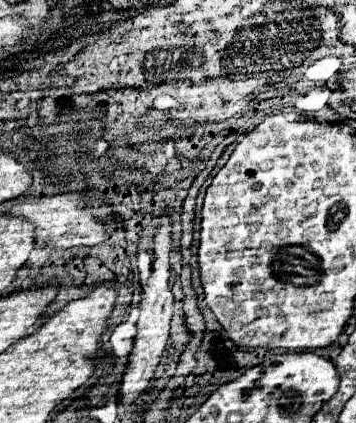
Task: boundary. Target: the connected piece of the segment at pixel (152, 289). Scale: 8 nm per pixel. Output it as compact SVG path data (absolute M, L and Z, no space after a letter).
M161 218L159 230L155 234L155 260L153 260L153 272L147 280L147 288L143 292L139 310L139 322L137 322L137 336L135 336L135 344L133 350L129 354L129 364L121 382L121 398L123 404L131 404L141 392L149 390L149 380L153 378L155 366L159 364L159 358L165 350L167 338L169 338L169 320L173 316L173 294L169 290L169 274L171 274L171 264L169 264L169 254L171 254L171 226L167 218Z

